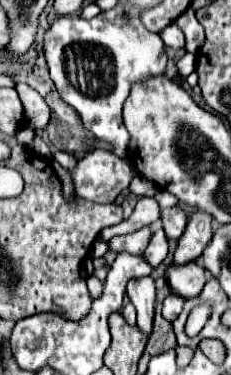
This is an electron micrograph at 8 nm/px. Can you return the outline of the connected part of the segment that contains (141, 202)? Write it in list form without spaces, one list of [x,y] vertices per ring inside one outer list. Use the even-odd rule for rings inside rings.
[[[142,197],[142,199],[138,199],[132,215],[126,221],[122,221],[118,225],[112,225],[112,227],[106,227],[104,231],[100,231],[100,239],[110,241],[116,235],[126,235],[126,233],[138,231],[142,227],[148,227],[148,225],[156,223],[158,219],[160,219],[158,201],[152,199],[152,197]]]

